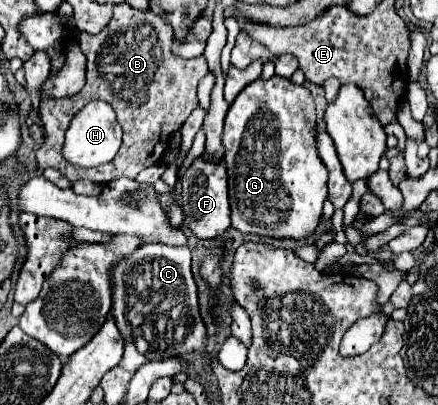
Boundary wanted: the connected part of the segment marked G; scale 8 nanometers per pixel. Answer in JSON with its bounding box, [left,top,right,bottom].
[223,76,327,240]

